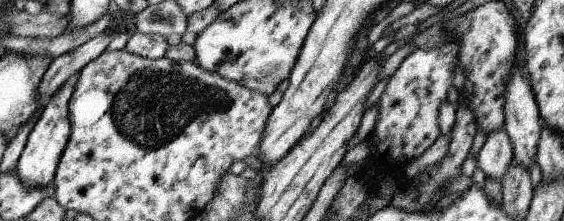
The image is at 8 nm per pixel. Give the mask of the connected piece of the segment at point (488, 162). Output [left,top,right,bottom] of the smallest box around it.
[476,127,515,183]

